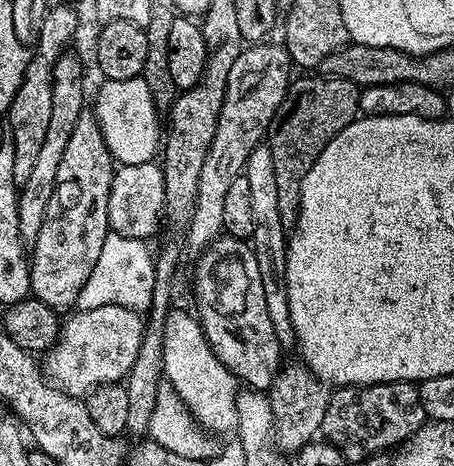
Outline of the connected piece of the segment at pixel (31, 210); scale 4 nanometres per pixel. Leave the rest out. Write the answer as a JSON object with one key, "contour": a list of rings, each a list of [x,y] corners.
{"contour":[[[66,52],[55,62],[53,110],[50,115],[49,128],[46,131],[46,139],[38,152],[37,163],[34,171],[30,172],[30,178],[20,188],[17,195],[18,226],[20,238],[25,243],[36,241],[38,232],[41,231],[42,220],[45,219],[46,207],[53,195],[54,184],[57,182],[58,167],[62,162],[62,155],[66,152],[66,145],[70,142],[70,135],[74,132],[78,118],[84,113],[84,92],[82,90],[82,64],[78,57]]]}

